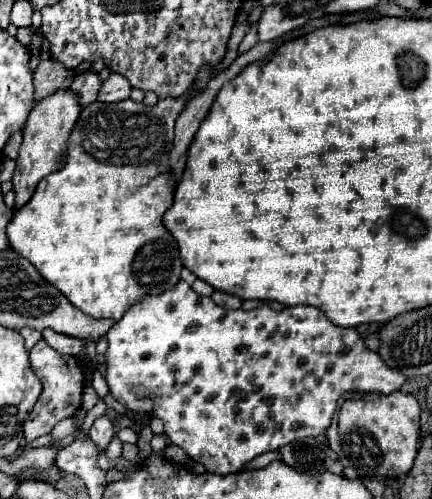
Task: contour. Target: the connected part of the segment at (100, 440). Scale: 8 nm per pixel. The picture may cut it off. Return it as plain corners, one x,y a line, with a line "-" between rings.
106,416
96,418
96,422
94,422
92,430
90,430
90,440
96,444
96,448
98,448
100,452
106,452
112,436
114,436
114,426
112,426
112,422
110,422

